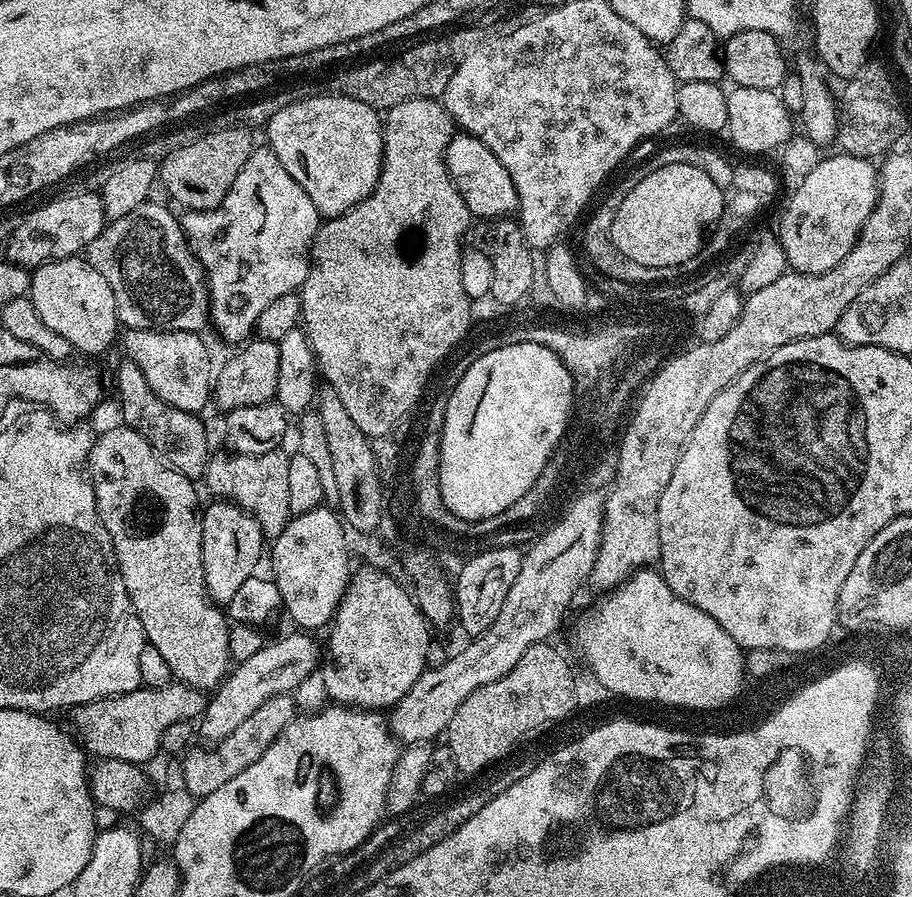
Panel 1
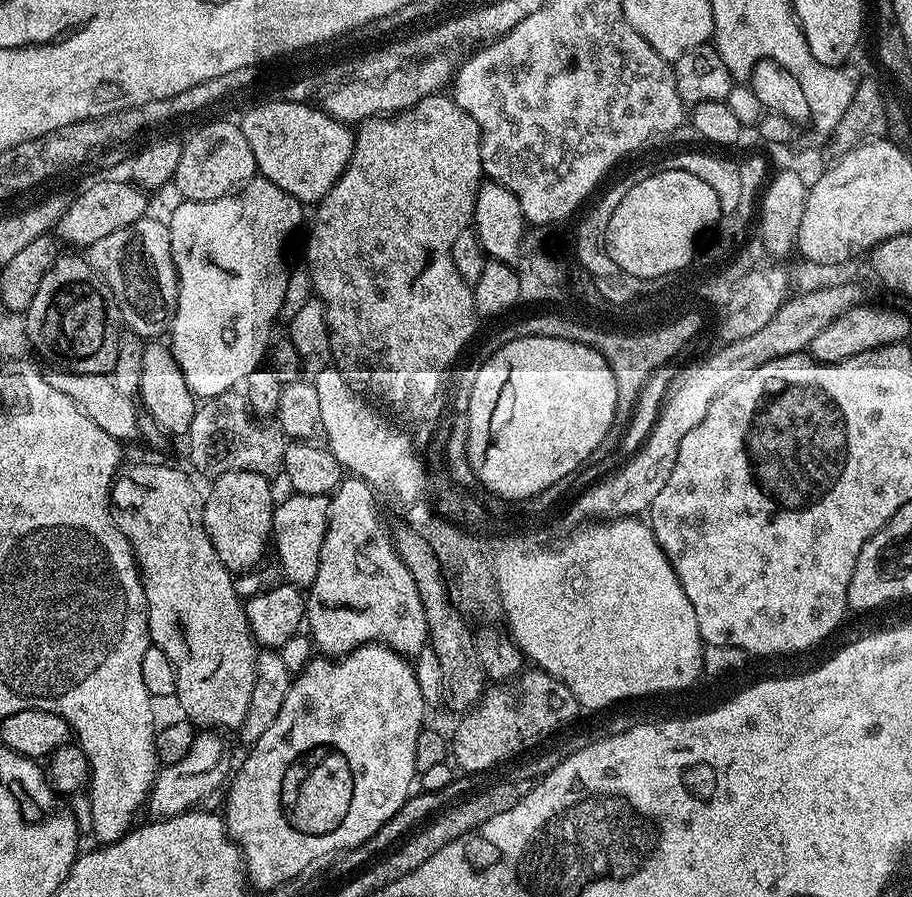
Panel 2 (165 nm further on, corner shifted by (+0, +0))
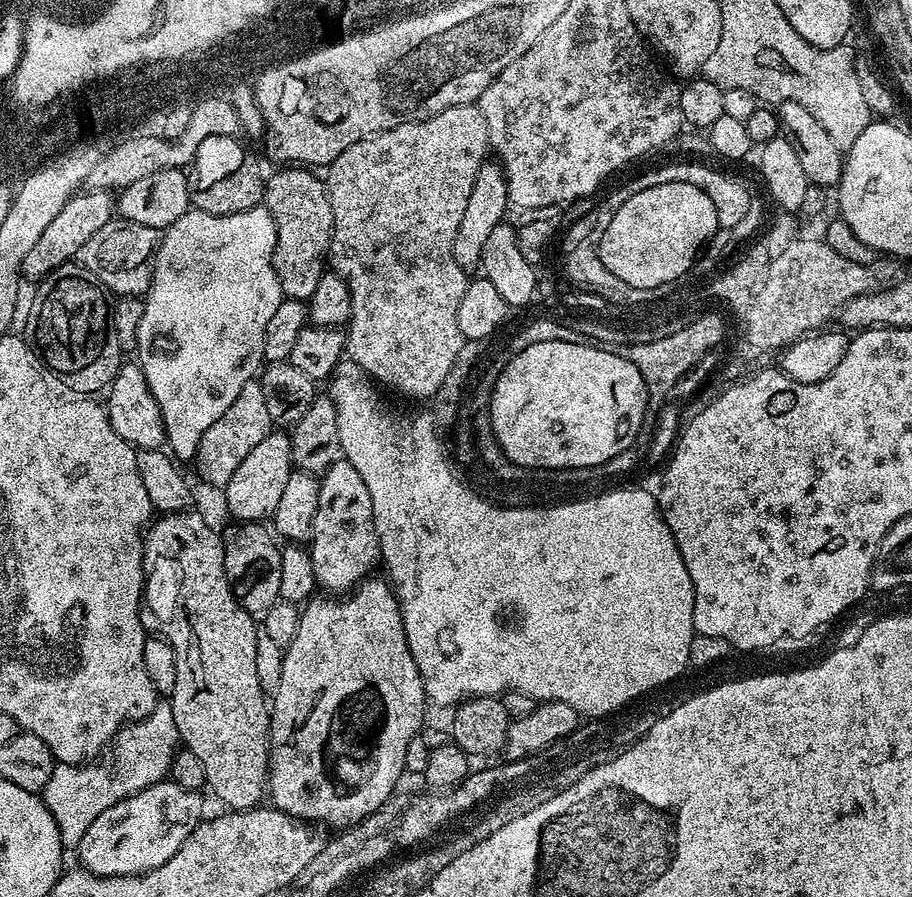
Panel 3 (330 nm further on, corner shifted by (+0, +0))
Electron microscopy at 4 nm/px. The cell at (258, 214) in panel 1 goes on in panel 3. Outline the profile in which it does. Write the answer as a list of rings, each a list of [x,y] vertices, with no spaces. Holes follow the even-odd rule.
[[[264,206],[242,210],[238,214],[222,214],[221,216],[189,210],[186,214],[182,214],[182,218],[178,218],[178,222],[174,222],[161,235],[160,246],[157,248],[152,261],[152,285],[148,287],[147,293],[143,297],[144,313],[142,314],[142,322],[138,326],[138,338],[134,352],[135,355],[140,355],[138,363],[141,370],[146,374],[146,382],[162,410],[162,422],[168,435],[166,444],[171,455],[177,461],[191,461],[195,457],[202,434],[206,430],[210,430],[210,426],[214,426],[214,422],[218,422],[218,418],[222,418],[222,414],[226,414],[226,410],[230,410],[234,398],[238,398],[238,394],[242,394],[242,386],[246,386],[246,382],[254,379],[265,363],[266,326],[270,323],[270,317],[273,316],[274,310],[278,310],[278,306],[286,298],[282,286],[278,282],[278,274],[272,265],[272,252],[275,248],[276,223],[272,213]]]

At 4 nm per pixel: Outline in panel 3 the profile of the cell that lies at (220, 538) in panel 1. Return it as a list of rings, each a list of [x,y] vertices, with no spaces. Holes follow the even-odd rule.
[[[273,430],[246,454],[224,492],[231,517],[238,522],[262,522],[271,519],[282,498],[290,474],[294,471],[292,439],[282,430]]]

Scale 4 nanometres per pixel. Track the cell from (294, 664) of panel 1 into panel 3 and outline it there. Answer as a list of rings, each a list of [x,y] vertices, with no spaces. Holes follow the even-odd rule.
[[[165,778],[150,786],[146,790],[136,792],[133,796],[128,796],[124,800],[114,802],[110,810],[102,810],[94,822],[90,822],[90,830],[82,834],[78,855],[87,871],[96,876],[140,876],[143,872],[154,870],[162,866],[190,838],[192,829],[205,819],[204,800],[200,792],[191,792],[182,786],[178,786],[170,778]]]

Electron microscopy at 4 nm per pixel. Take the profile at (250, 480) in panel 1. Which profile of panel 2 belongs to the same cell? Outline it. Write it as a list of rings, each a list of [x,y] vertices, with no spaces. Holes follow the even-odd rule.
[[[233,390],[205,399],[197,407],[186,443],[193,466],[208,478],[224,475],[228,471],[257,472],[272,478],[275,472],[281,471],[286,437],[275,423],[265,422],[254,415],[243,391]]]

